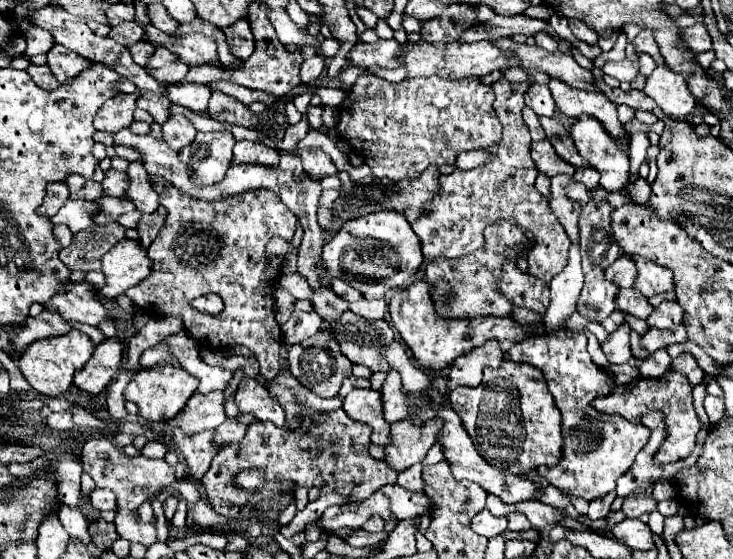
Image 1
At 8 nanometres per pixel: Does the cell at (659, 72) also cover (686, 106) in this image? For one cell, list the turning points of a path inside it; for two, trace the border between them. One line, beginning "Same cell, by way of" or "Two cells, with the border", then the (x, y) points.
Same cell, by way of (684, 106)

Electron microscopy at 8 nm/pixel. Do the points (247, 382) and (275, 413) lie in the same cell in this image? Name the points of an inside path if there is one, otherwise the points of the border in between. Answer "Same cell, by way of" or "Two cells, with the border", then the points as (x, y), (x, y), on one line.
Same cell, by way of (273, 416)

